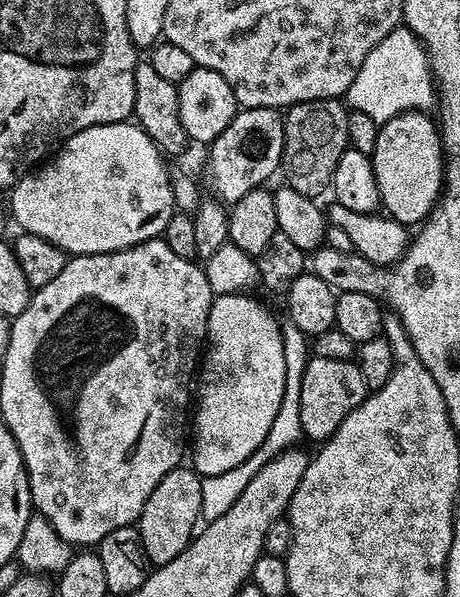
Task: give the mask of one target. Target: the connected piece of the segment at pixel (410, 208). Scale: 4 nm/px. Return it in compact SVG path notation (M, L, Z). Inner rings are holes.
M405 111L381 124L376 137L372 162L380 207L403 225L429 219L444 191L444 148L439 128L428 118L425 112Z

